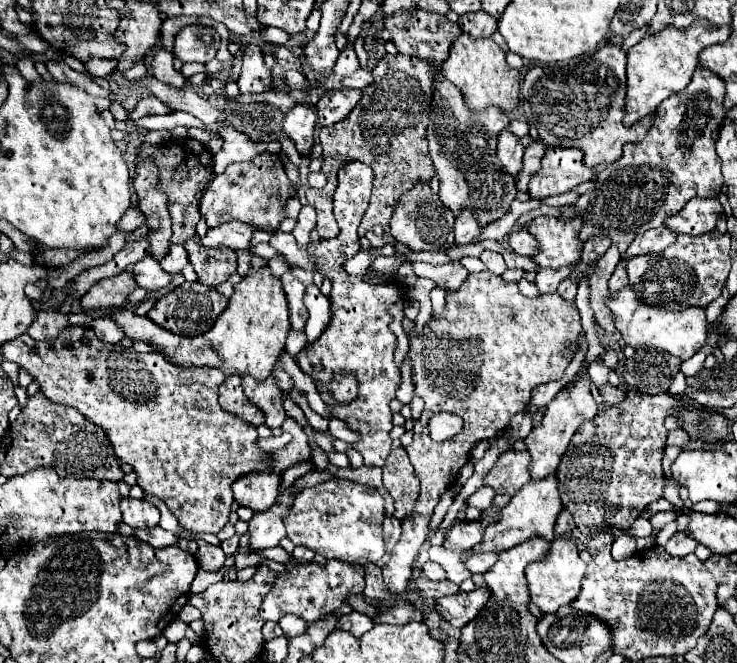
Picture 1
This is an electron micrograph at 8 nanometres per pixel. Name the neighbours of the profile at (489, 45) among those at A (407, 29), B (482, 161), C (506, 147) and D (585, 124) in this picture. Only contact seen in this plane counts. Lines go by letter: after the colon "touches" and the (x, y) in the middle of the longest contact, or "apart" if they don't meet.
A: touches (450, 49)
B: touches (463, 98)
C: apart
D: touches (519, 93)

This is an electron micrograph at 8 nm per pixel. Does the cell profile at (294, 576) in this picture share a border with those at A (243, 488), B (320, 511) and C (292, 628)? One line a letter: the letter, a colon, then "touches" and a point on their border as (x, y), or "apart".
A: apart
B: touches (346, 562)
C: touches (296, 616)

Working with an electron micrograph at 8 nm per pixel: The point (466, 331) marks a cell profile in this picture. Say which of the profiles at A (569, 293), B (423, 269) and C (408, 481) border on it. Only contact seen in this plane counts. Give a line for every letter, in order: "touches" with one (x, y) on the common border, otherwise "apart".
A: touches (564, 298)
B: touches (459, 286)
C: touches (418, 480)

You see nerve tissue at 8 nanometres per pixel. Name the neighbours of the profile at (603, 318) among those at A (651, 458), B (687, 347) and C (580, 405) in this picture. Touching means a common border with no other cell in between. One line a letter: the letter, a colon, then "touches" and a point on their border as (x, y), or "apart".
A: apart
B: touches (610, 311)
C: apart

